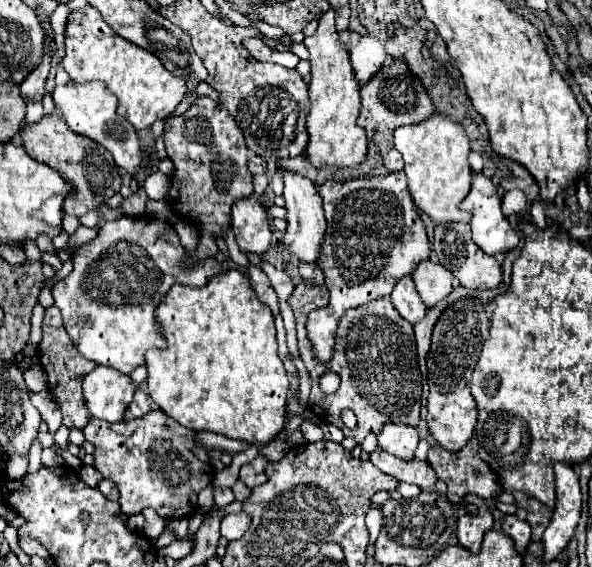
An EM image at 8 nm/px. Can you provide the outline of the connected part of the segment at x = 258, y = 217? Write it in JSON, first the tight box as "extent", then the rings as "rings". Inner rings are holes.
{"extent":[232,199,270,253],"rings":[[[240,199],[232,207],[232,229],[244,253],[266,253],[270,245],[270,219],[266,207],[256,199]]]}

